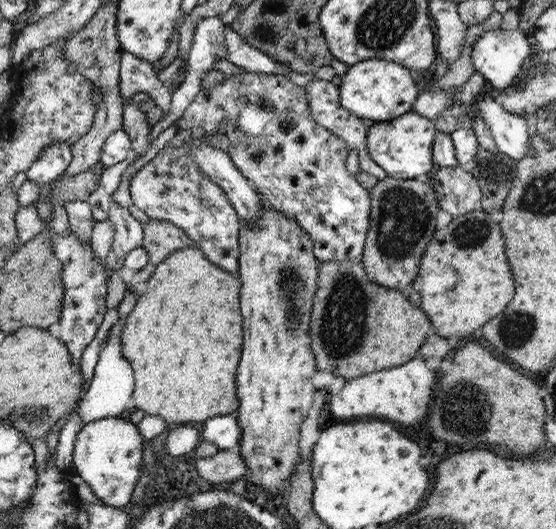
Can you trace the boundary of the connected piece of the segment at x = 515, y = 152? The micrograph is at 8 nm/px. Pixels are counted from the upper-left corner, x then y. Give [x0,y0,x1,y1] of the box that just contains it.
[476,93,532,162]

